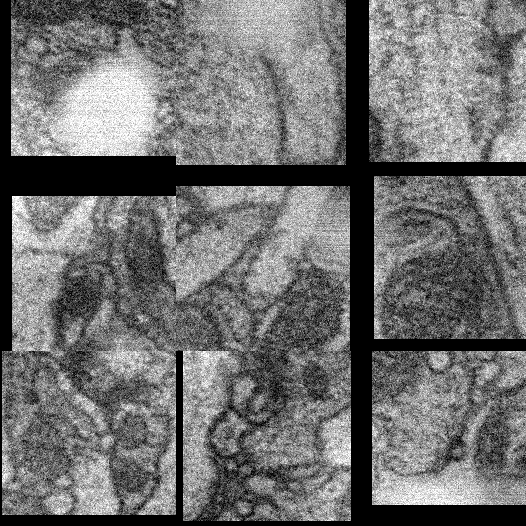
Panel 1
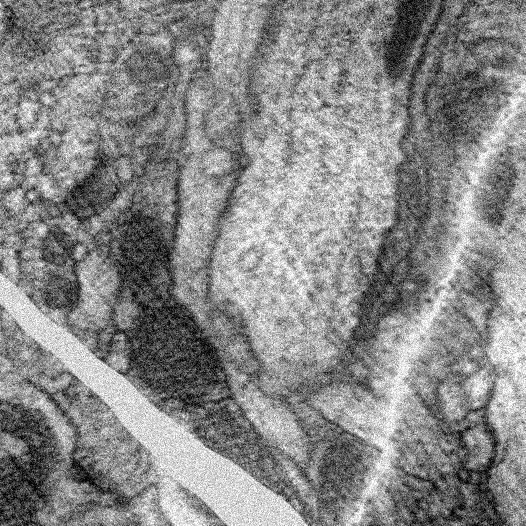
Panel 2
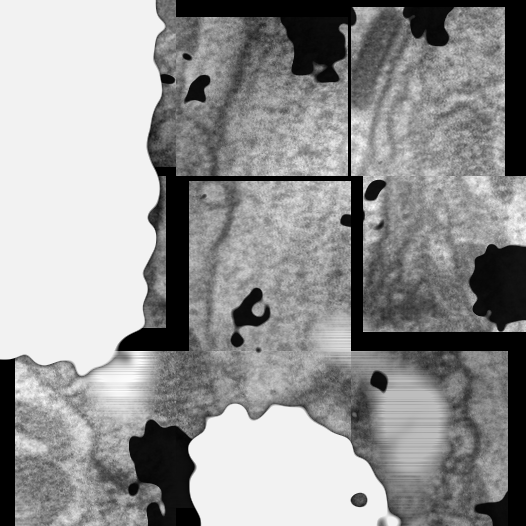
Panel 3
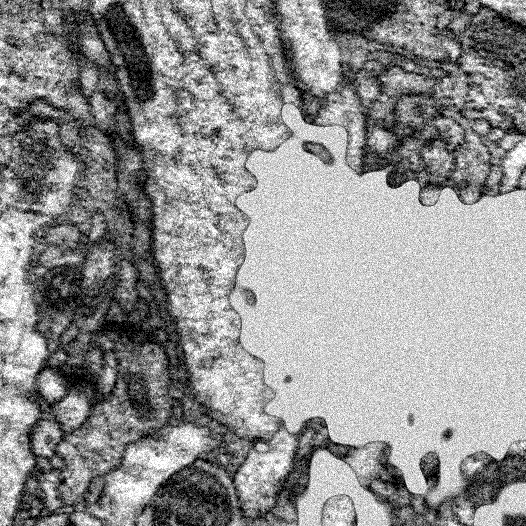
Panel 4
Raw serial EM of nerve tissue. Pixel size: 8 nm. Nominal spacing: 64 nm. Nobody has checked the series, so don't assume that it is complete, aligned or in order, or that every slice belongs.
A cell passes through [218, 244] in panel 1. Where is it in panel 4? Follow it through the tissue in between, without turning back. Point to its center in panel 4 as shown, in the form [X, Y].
[146, 465]

